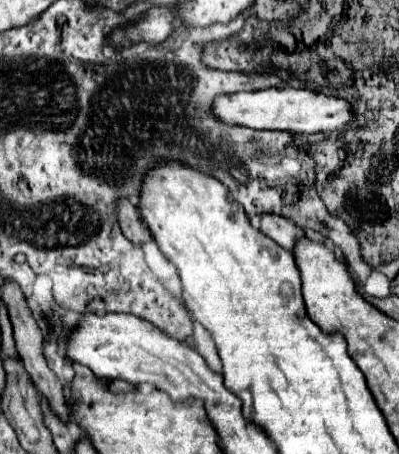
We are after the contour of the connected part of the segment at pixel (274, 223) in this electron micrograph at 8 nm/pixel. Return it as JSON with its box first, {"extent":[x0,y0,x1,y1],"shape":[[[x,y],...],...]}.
{"extent":[260,215,306,251],"shape":[[[262,215],[260,219],[260,231],[264,235],[270,235],[272,241],[276,241],[280,247],[292,251],[294,249],[294,243],[298,239],[304,239],[306,233],[296,227],[292,221],[280,217],[280,215]]]}

